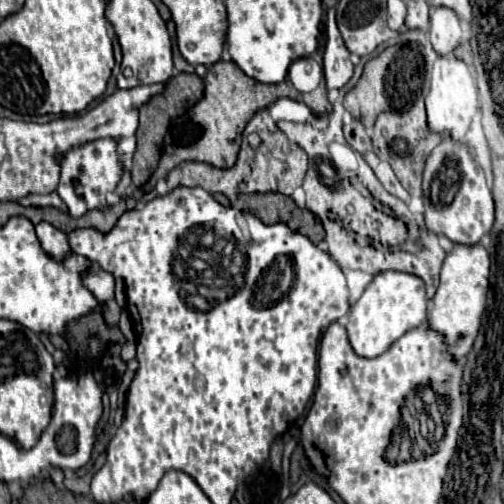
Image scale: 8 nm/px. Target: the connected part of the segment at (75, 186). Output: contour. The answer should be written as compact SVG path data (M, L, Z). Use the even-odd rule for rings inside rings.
M105 137L105 139L97 139L97 141L89 141L85 145L73 147L67 153L57 157L57 163L61 167L57 193L73 217L83 217L87 211L107 207L105 195L115 191L117 183L123 177L123 169L125 169L117 147L119 147L117 139Z

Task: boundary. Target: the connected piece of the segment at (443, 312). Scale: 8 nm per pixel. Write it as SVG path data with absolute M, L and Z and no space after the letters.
M455 243L449 251L443 269L441 269L441 283L433 297L433 313L429 317L431 329L445 335L447 345L455 357L463 359L481 325L481 315L485 311L485 297L489 291L489 271L491 271L491 257L483 243L477 245L459 245Z

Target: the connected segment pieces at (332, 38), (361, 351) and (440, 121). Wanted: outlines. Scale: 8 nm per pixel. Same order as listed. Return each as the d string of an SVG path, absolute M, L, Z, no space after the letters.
M335 9L327 11L325 21L325 53L323 53L323 73L327 89L341 89L353 77L351 53L345 47L345 41L335 23Z
M385 271L375 275L375 279L367 285L359 301L349 311L347 337L353 351L359 357L379 357L385 353L409 327L417 327L427 317L427 297L425 285L419 277L399 271Z
M439 55L433 65L431 91L425 99L425 105L427 105L427 123L431 125L431 129L435 129L437 133L451 131L455 139L459 139L457 133L465 135L475 113L479 111L479 97L477 97L477 85L473 81L473 69L459 57Z

